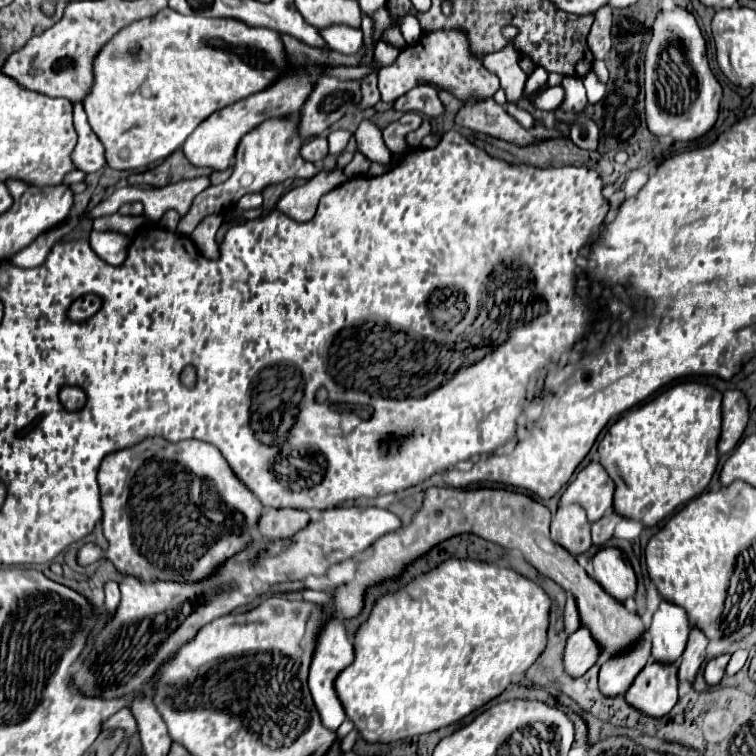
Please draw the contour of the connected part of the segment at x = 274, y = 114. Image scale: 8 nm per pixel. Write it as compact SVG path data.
M282 36L284 40L284 46L286 50L292 54L292 58L296 58L296 62L302 66L302 72L298 72L298 76L282 76L282 80L278 80L278 84L272 84L270 88L258 92L258 94L252 94L244 100L240 100L238 104L232 104L230 108L222 108L218 112L214 112L212 116L208 116L192 134L190 138L186 140L186 144L182 146L184 150L184 156L188 158L188 162L192 166L206 166L206 168L212 168L212 170L226 170L232 160L234 160L234 154L236 154L236 146L240 142L240 138L244 134L248 134L250 130L254 130L258 124L270 120L270 118L288 118L288 116L294 116L300 106L304 104L306 96L310 94L314 82L320 78L320 70L316 68L316 64L330 64L330 66L356 66L360 62L360 58L364 56L364 48L354 54L354 56L344 56L340 52L320 52L316 48L310 48L302 42L298 42L296 38L292 36Z

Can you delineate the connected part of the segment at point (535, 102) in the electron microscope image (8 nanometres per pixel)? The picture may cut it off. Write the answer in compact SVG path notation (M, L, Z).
M554 86L534 92L530 96L530 104L540 110L556 110L562 104L562 98L564 98L564 90L560 86Z

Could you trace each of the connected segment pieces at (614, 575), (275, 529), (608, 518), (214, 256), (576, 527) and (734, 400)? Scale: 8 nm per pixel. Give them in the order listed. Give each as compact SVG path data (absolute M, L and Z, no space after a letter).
M600 548L592 558L594 574L592 578L614 596L618 602L626 602L636 592L636 574L630 564L626 564L624 554L618 548Z
M266 508L258 520L258 532L264 538L292 536L310 522L310 512L298 508Z
M606 512L606 516L602 516L602 520L594 522L592 524L592 546L600 548L604 546L610 538L612 538L612 532L614 532L614 526L622 520L622 516L618 516L616 512Z
M223 216L206 218L206 220L202 220L202 222L196 226L190 236L198 250L200 250L200 254L202 254L204 258L208 258L208 260L218 260L218 256L220 256L220 250L218 250L215 236L222 223Z
M564 506L558 508L552 518L550 538L566 548L574 558L584 554L590 548L590 522L586 520L586 512L580 506Z
M726 390L722 398L722 432L718 452L728 454L740 440L748 422L748 402L742 392Z

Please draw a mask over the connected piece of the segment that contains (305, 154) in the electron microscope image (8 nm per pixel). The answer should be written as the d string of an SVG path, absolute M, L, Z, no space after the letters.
M314 138L310 142L304 142L300 148L300 156L308 162L318 162L328 154L328 142L326 138Z

